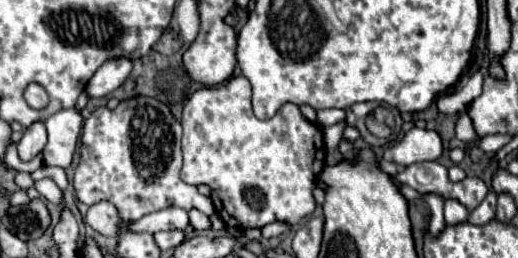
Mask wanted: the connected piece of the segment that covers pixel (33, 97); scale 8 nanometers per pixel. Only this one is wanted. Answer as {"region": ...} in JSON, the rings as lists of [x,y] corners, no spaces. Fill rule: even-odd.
{"region":[[[33,83],[33,85],[29,85],[29,87],[25,89],[25,101],[27,101],[33,109],[43,109],[43,107],[47,105],[49,97],[47,97],[45,89],[41,89],[41,85]]]}

